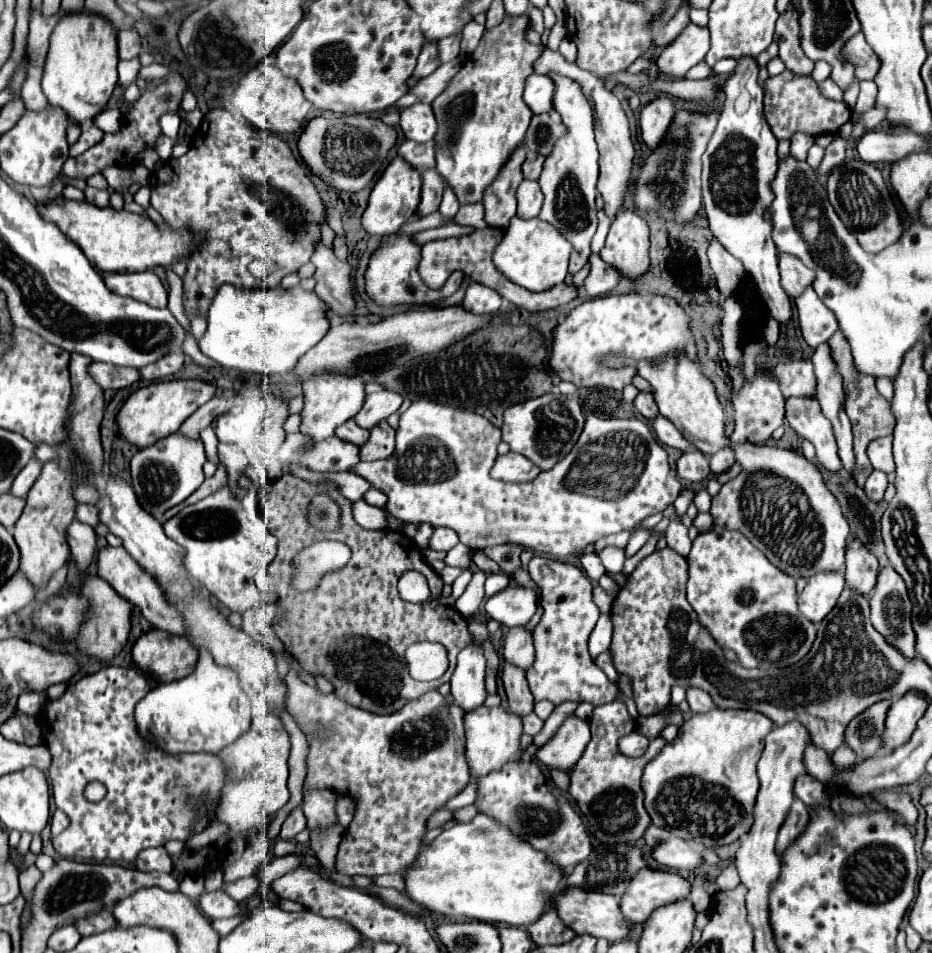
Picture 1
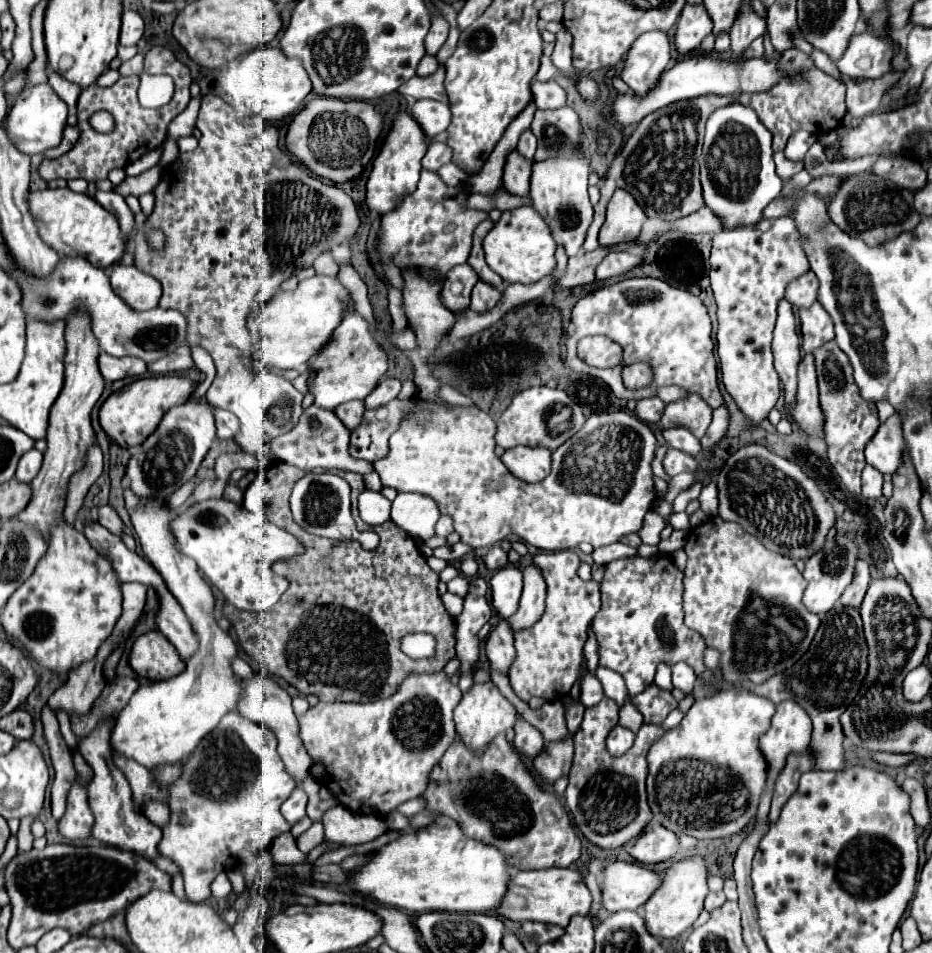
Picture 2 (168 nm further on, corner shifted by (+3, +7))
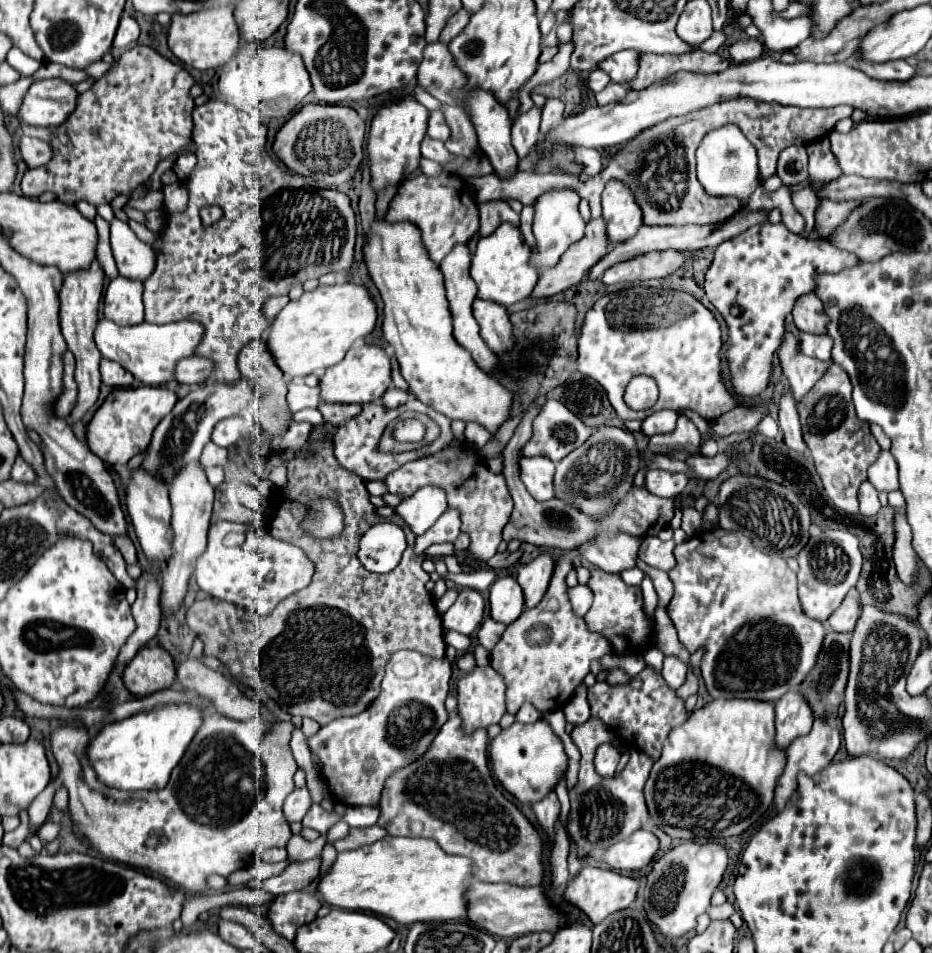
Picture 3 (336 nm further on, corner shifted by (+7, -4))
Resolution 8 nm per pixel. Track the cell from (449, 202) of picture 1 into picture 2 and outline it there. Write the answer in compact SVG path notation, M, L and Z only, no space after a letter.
M448 163L446 167L440 167L438 175L440 175L442 181L444 181L446 185L450 185L450 187L458 187L458 185L462 185L462 183L468 179L468 175L462 173L460 169L456 169L454 163Z

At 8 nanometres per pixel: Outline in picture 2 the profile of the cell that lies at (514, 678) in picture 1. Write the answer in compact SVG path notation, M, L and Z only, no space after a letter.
M506 619L498 621L486 641L486 655L492 663L494 669L498 671L508 671L508 665L514 661L516 649L514 649L514 639L512 639L512 629Z

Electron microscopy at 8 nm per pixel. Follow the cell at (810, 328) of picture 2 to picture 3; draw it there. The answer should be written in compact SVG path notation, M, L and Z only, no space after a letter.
M800 332L800 350L806 356L830 362L830 352L832 352L834 340L828 334L806 334Z

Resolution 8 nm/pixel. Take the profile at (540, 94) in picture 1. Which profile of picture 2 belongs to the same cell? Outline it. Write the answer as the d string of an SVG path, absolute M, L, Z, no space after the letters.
M554 79L546 83L534 81L532 95L534 95L538 109L560 109L566 105L566 91Z

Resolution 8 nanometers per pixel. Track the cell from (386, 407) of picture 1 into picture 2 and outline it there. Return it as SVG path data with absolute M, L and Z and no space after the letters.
M384 377L378 387L366 397L366 407L368 409L374 409L374 407L382 407L386 405L388 401L396 399L396 395L400 393L400 379L394 379L394 377Z

